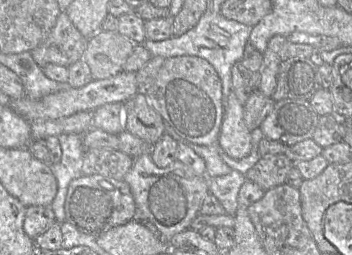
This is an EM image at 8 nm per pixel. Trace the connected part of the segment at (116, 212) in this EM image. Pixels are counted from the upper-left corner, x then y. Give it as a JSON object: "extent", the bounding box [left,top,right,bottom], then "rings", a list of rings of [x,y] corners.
{"extent":[64,175,138,237],"rings":[[[83,175],[70,182],[64,209],[66,222],[80,232],[98,237],[108,230],[124,225],[138,216],[130,186],[124,180],[116,180],[102,175]]]}

